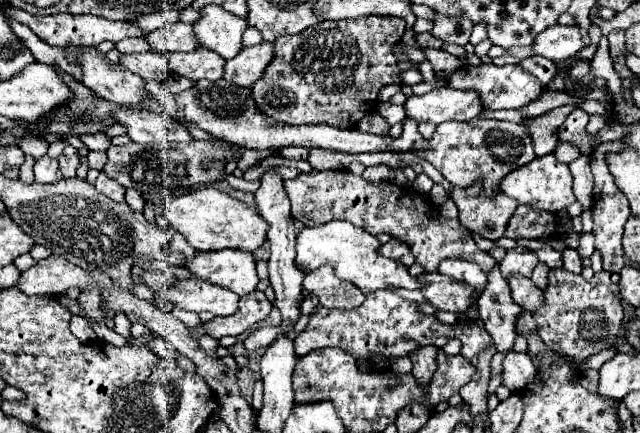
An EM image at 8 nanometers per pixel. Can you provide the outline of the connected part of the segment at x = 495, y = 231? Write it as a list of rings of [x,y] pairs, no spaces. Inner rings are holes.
[[[481,184],[473,188],[453,188],[451,200],[459,208],[459,222],[487,240],[499,240],[503,236],[509,216],[513,216],[519,206],[517,200],[503,192],[497,192],[497,196],[489,200],[489,196],[481,192]]]

